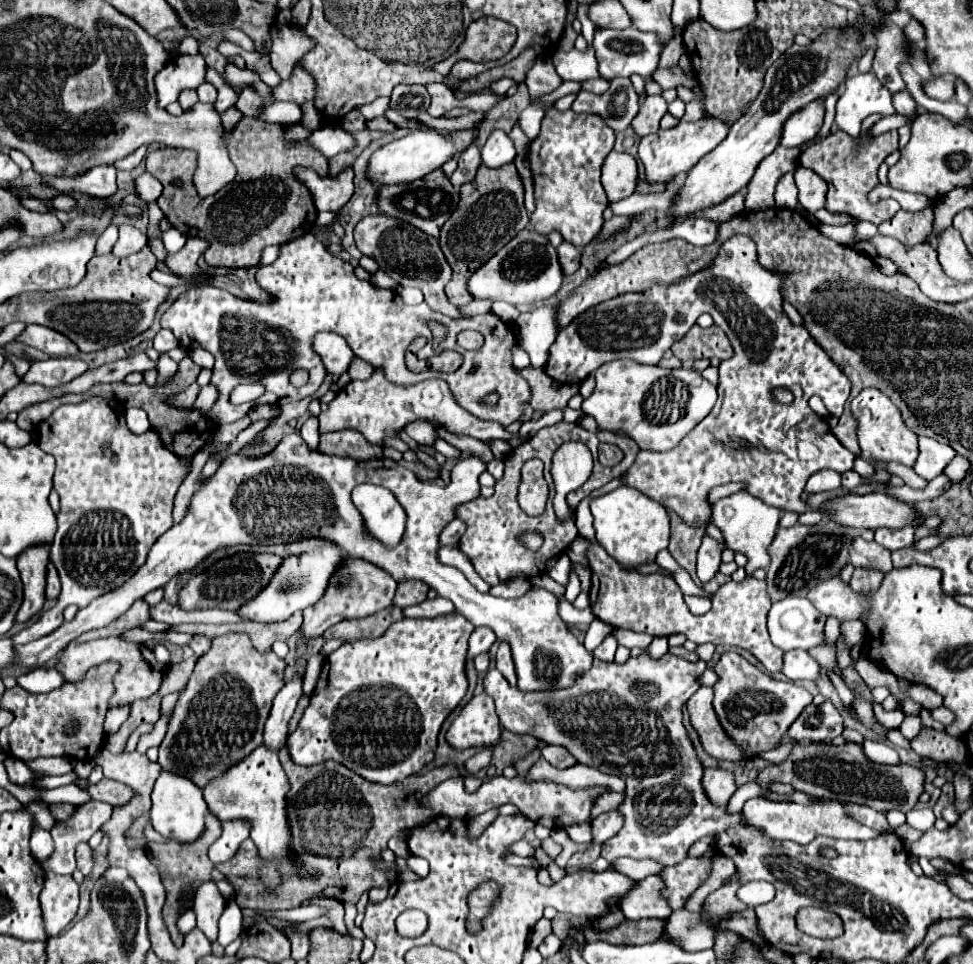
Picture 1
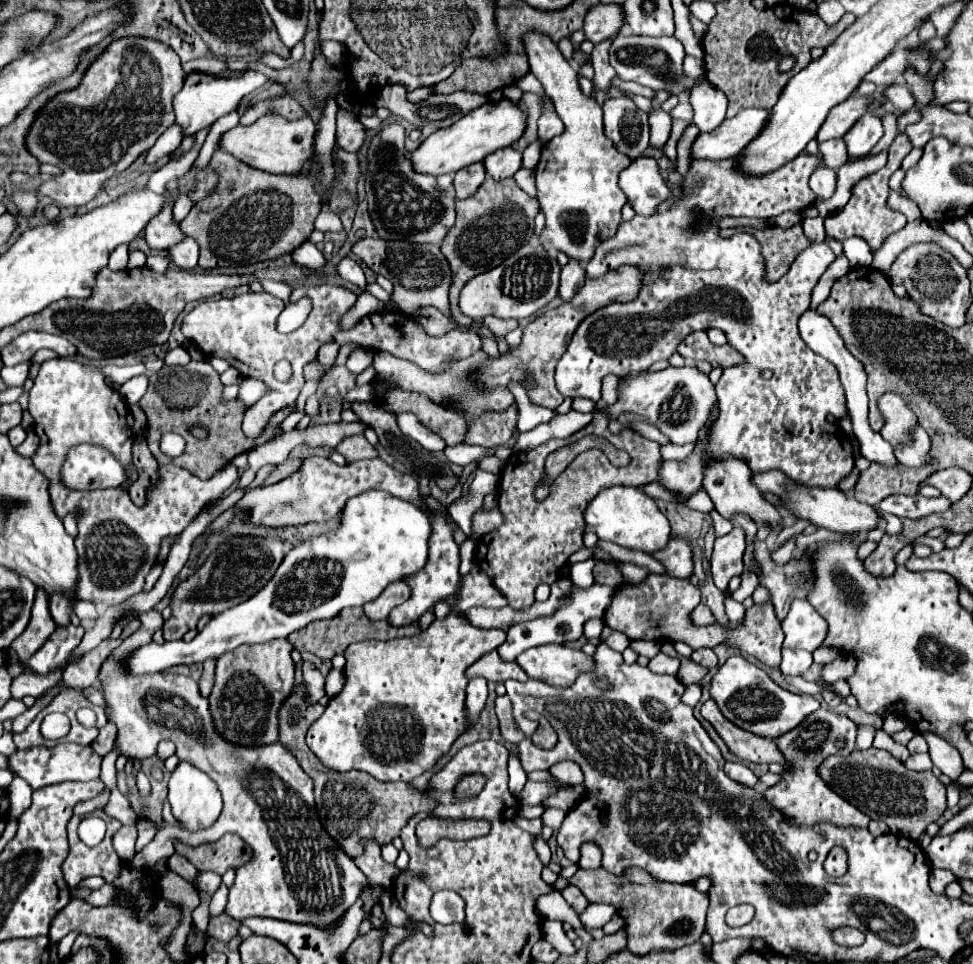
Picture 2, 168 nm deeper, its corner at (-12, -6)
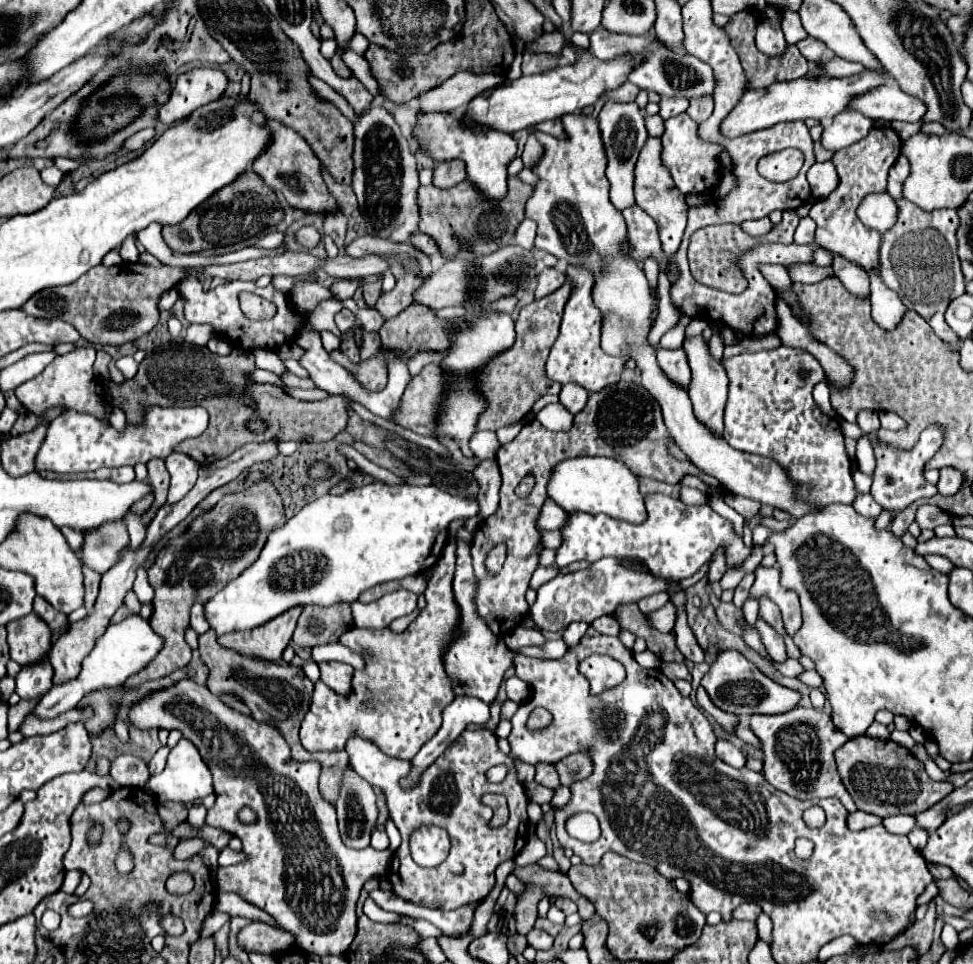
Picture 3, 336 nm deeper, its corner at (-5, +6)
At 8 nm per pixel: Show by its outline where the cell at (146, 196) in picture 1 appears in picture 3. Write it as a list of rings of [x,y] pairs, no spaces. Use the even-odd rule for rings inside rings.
[[[131,234],[124,240],[121,248],[119,249],[119,254],[123,262],[138,262],[138,256],[140,255],[136,244],[136,234]]]

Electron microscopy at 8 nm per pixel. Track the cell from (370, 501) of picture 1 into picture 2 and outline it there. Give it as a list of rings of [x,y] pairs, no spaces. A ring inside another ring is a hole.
[[[369,490],[353,496],[345,506],[337,530],[291,548],[273,580],[269,580],[257,596],[237,608],[213,616],[191,642],[171,640],[165,644],[151,642],[141,646],[127,660],[129,672],[161,672],[175,664],[195,664],[205,662],[207,658],[217,660],[239,644],[287,638],[291,632],[305,628],[309,622],[333,618],[349,606],[363,606],[365,602],[377,598],[387,584],[403,580],[425,566],[429,534],[431,524],[421,508],[415,508],[413,504],[383,490]]]

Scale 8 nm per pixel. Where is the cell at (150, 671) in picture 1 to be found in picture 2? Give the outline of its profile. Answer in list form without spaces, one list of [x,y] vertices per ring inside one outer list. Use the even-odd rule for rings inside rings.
[[[149,610],[141,614],[139,620],[141,628],[113,650],[101,664],[97,676],[109,720],[119,730],[115,750],[127,760],[141,760],[155,754],[159,740],[175,742],[179,760],[197,766],[215,780],[223,796],[223,812],[205,832],[191,834],[165,824],[157,830],[153,840],[133,856],[131,866],[143,870],[169,858],[175,852],[173,838],[189,846],[199,846],[233,832],[241,836],[255,854],[247,866],[237,870],[235,884],[229,888],[225,912],[231,918],[243,920],[249,916],[265,916],[303,924],[335,924],[341,912],[357,900],[359,890],[367,880],[355,862],[349,860],[327,836],[315,810],[311,778],[301,770],[295,756],[279,742],[261,748],[237,748],[219,740],[209,720],[209,704],[199,694],[197,682],[189,676],[173,672],[131,674],[127,658],[137,648],[151,642],[153,632],[163,624],[163,616],[157,610]]]

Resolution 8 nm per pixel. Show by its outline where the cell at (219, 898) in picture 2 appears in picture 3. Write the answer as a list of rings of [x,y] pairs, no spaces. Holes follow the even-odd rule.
[[[226,846],[222,852],[220,852],[220,858],[218,858],[218,864],[220,866],[228,866],[230,862],[242,862],[246,858],[246,854],[242,850],[232,850],[230,846]]]

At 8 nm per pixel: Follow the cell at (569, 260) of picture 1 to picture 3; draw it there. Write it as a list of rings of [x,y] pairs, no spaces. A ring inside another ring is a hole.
[[[544,268],[544,270],[538,274],[538,286],[536,286],[536,290],[534,290],[534,298],[540,300],[540,298],[552,294],[552,292],[558,290],[564,282],[566,282],[566,274],[558,272],[556,268]]]

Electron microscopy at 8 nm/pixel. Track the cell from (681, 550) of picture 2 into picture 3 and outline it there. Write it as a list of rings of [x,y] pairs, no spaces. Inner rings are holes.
[[[658,492],[646,494],[644,502],[648,518],[642,524],[614,520],[602,514],[592,516],[586,512],[568,512],[568,520],[560,528],[562,544],[556,550],[556,566],[564,568],[578,560],[596,562],[603,557],[615,557],[644,562],[648,572],[656,578],[682,580],[690,578],[720,548],[724,548],[728,568],[740,568],[754,550],[754,546],[748,548],[734,532],[732,524],[716,514],[708,504],[688,506],[682,500]]]

